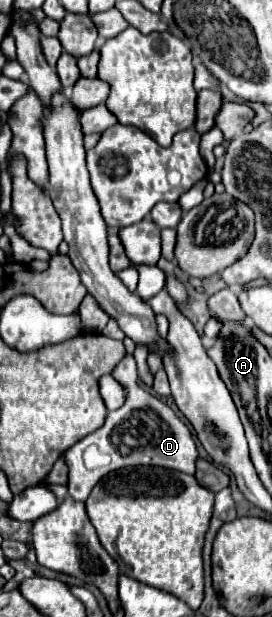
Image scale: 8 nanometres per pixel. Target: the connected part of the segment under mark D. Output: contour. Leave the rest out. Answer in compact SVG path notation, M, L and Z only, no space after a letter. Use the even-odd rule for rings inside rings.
M126 353L112 373L126 389L126 403L120 409L108 413L104 427L86 435L74 447L62 453L68 465L68 493L76 501L86 501L94 485L104 475L124 467L142 467L142 465L164 467L164 469L174 469L188 475L194 475L196 471L198 449L190 429L166 403L162 403L158 397L154 397L152 393L148 393L144 387L138 385L136 373L138 371L136 371L134 355ZM144 427L150 427L150 433Z

